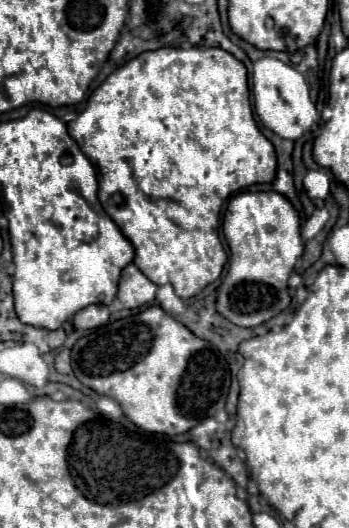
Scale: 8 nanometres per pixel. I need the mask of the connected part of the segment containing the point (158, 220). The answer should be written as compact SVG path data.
M162 47L156 51L144 51L138 57L124 63L120 69L116 69L88 99L86 109L80 113L72 123L68 123L70 135L80 145L82 153L92 161L96 175L98 175L98 199L104 207L104 211L114 219L114 223L120 227L120 231L130 239L130 243L136 249L134 265L146 275L156 281L156 285L170 283L178 297L190 299L198 295L208 283L216 281L227 263L228 257L222 249L222 243L218 234L220 227L220 214L222 205L228 201L238 189L244 189L254 183L270 183L276 177L276 151L274 145L262 135L254 121L252 105L250 105L250 89L248 89L248 75L246 67L228 51L220 47L192 47L192 49L180 49L180 47Z

